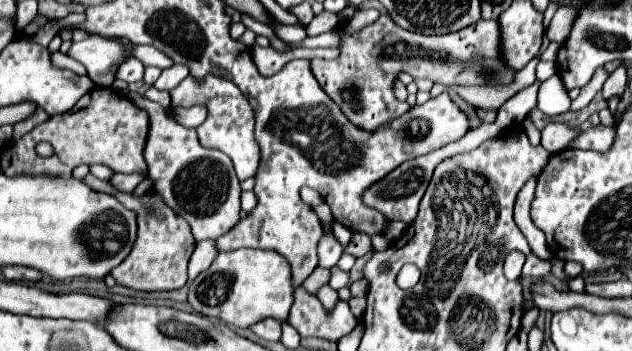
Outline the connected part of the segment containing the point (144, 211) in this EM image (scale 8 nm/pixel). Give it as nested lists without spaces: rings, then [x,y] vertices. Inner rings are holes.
[[[91,174],[85,178],[85,182],[97,192],[115,196],[125,208],[137,214],[139,228],[137,228],[137,240],[133,244],[133,250],[117,268],[111,270],[117,284],[133,288],[133,290],[143,290],[143,292],[183,288],[187,284],[187,262],[195,250],[195,238],[191,234],[189,224],[171,208],[167,208],[167,204],[163,202],[157,190],[149,190],[143,196],[135,196],[133,192],[119,192],[109,182],[101,182]]]

